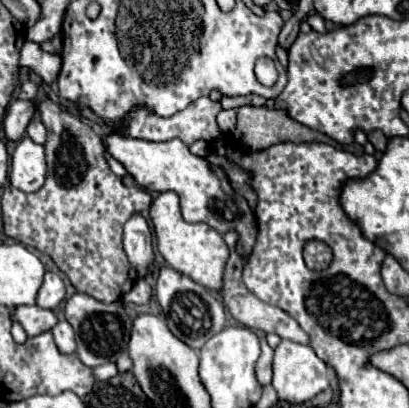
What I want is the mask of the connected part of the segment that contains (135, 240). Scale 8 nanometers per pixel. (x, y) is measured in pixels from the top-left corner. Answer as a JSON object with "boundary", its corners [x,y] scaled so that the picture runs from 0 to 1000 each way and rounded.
{"boundary":[[[325,525],[306,544],[301,603],[306,603],[306,623],[320,652],[335,662],[335,676],[359,681],[374,662],[379,623],[374,623],[374,598],[369,598],[369,564],[345,525]]]}

